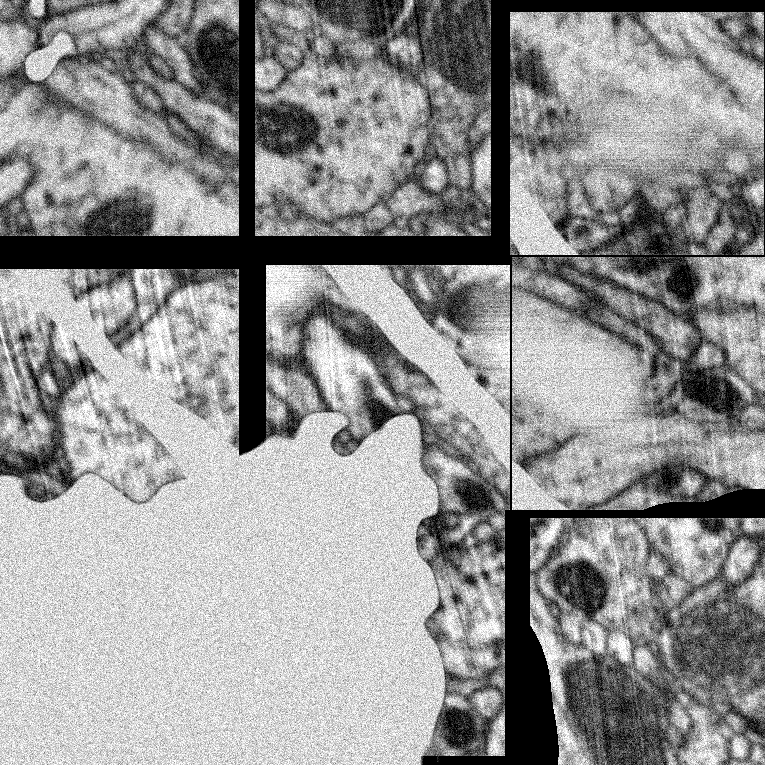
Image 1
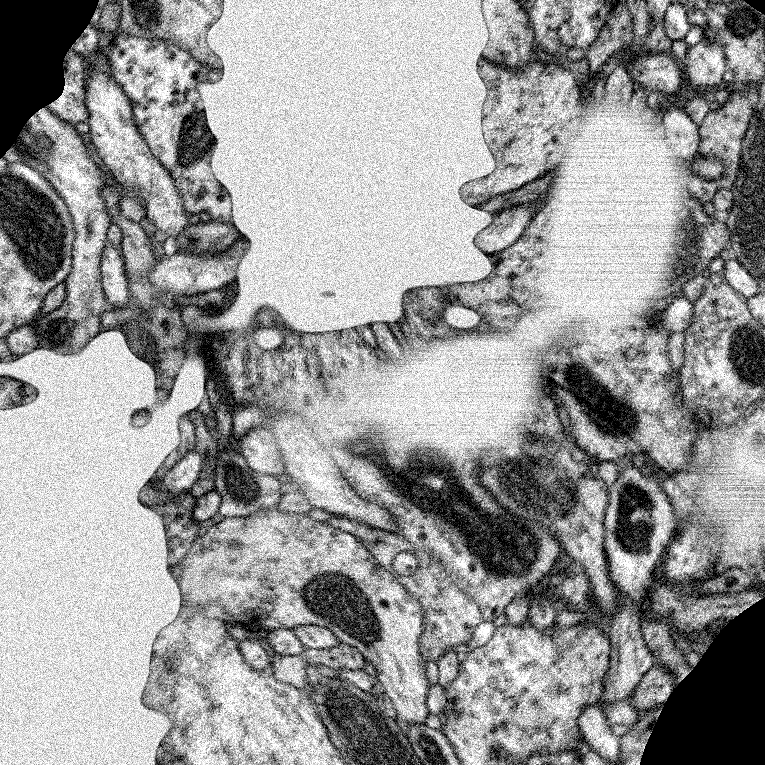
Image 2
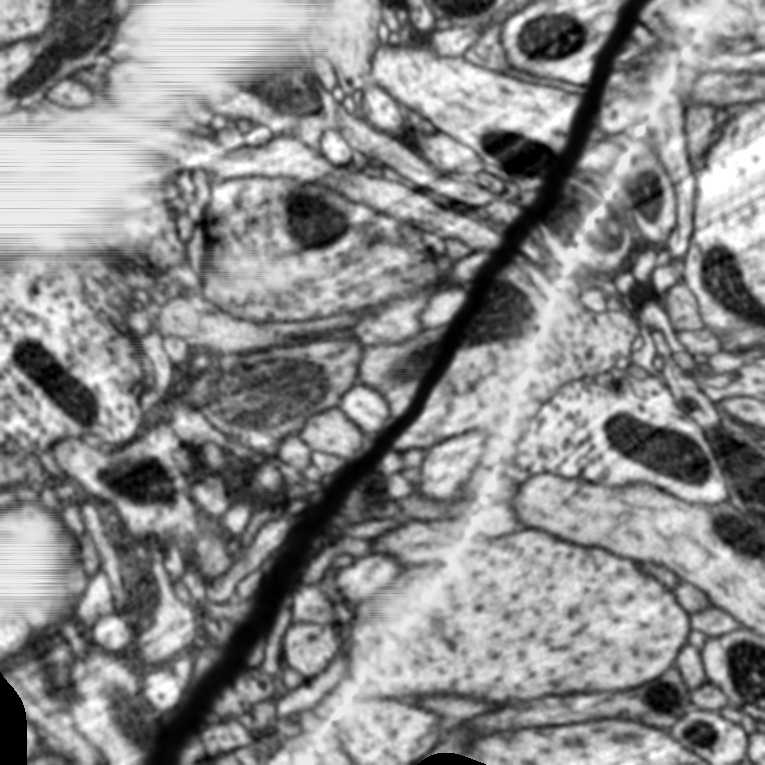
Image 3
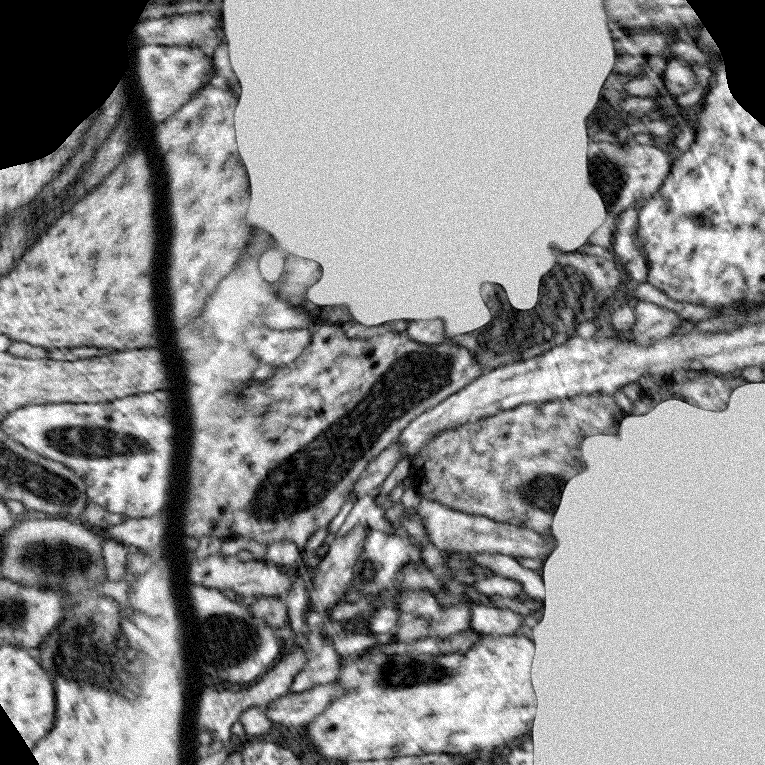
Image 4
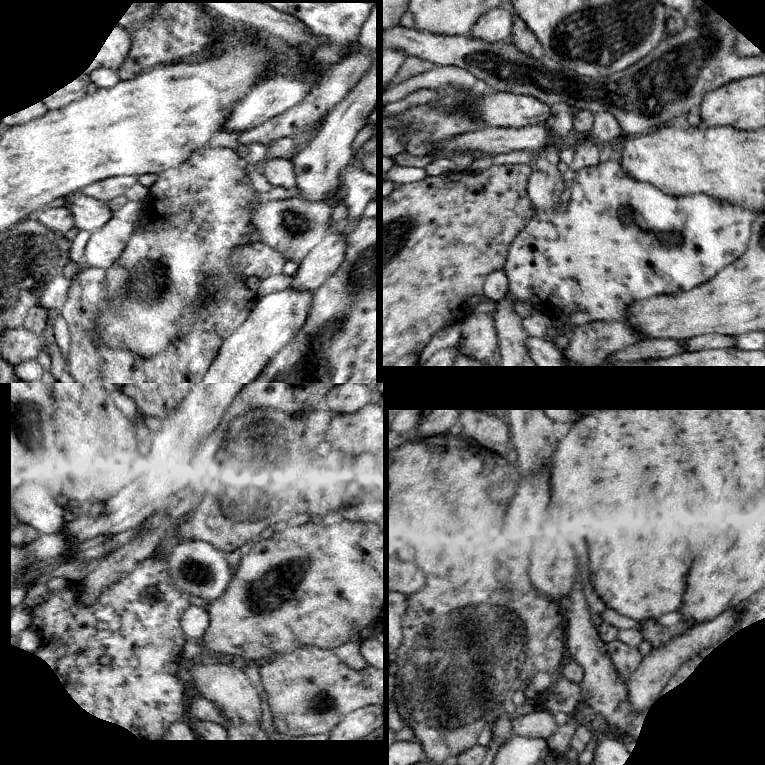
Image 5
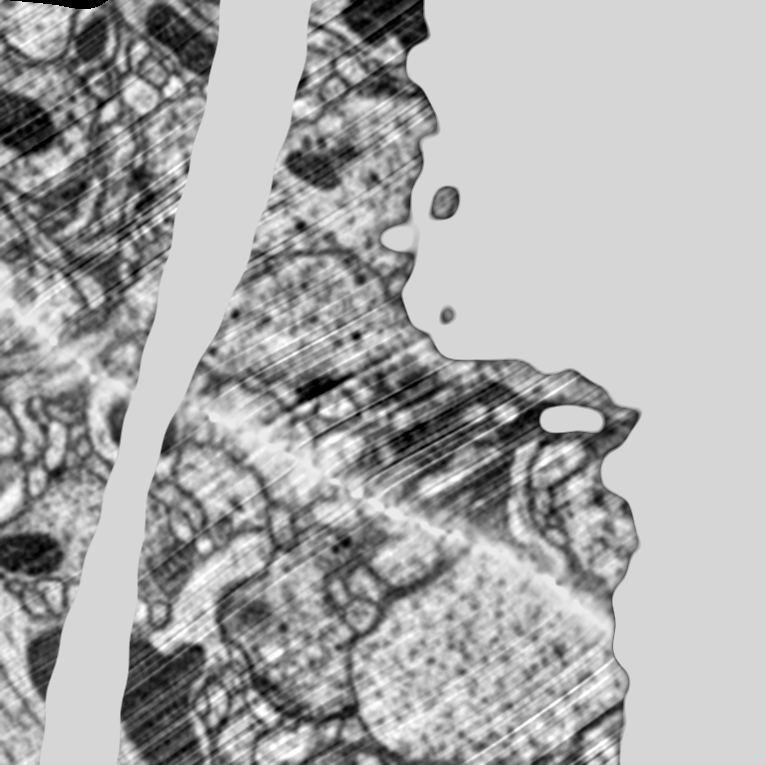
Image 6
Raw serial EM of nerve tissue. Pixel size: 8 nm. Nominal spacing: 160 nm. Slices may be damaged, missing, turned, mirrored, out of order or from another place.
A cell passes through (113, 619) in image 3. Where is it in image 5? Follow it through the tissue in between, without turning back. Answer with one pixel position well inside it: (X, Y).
(358, 723)

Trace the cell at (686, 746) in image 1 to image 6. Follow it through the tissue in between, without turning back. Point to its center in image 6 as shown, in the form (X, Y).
(236, 743)

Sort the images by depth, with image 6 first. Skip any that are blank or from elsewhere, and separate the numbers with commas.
6, 1, 2, 5, 4, 3

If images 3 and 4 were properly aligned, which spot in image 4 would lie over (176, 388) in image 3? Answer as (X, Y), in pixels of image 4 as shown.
(598, 284)

